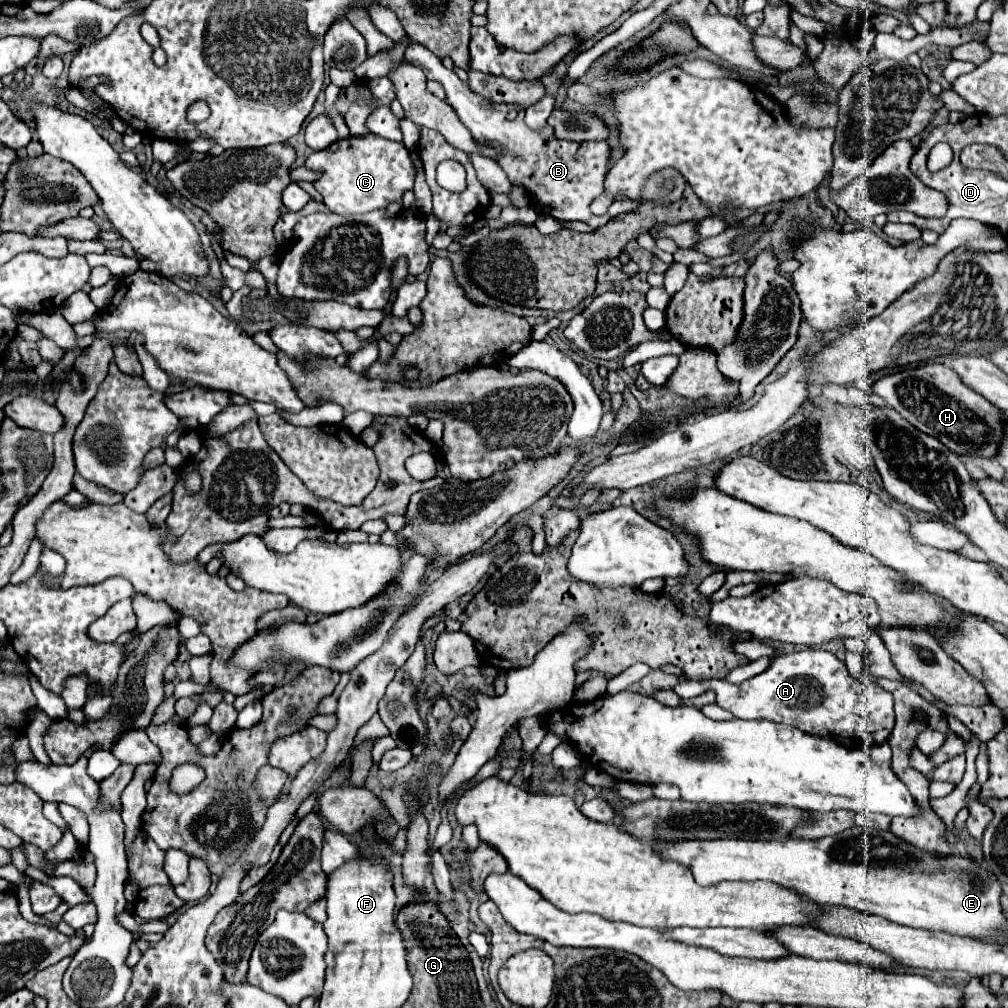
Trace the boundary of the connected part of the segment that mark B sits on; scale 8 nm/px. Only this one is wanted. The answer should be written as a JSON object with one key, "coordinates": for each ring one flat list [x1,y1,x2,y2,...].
{"coordinates":[[416,42,406,46,406,60,412,62,412,66,424,70,428,80,436,80,444,86,446,100,456,110,460,122,472,132,476,142,492,144,502,152,498,164,504,168,514,186,524,186,530,196,538,200,534,202,538,210,550,212,550,216,558,220,580,220,592,228,600,228,616,214,632,212,640,206,640,202,616,198,606,214,592,214,590,204,604,190,604,176,608,170,610,148,606,142,558,142,550,126,538,132,530,130,524,124,524,108,514,104,492,104,486,98,474,94,452,70,442,66,440,58,436,58,430,50,424,50,424,46,416,46]]}

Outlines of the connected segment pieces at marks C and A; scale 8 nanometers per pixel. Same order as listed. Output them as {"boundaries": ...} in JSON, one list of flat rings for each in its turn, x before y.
{"boundaries":[[[376,134,338,140,320,152,312,152,304,166,312,172,320,172,312,186,324,198,324,204,342,216,384,210,392,202,402,202,404,192,412,190,416,180,416,170,406,146]],[[802,650,794,654,782,654,774,658,768,666,766,672,744,680,742,684,730,684,726,680,684,680,680,682,674,692,680,698,694,698,700,696,702,692,716,692,716,704,722,706,724,710,732,712,736,718,746,718,746,720,758,720,766,718,772,722,796,726,798,730,804,730,806,734,828,738,832,742,840,742,842,746,848,748,872,748,876,744,886,742,888,734,892,732,894,726,894,698,890,692,880,688,878,684,862,684,860,680,852,678,846,670,846,664,838,660,832,652,824,650]]]}

